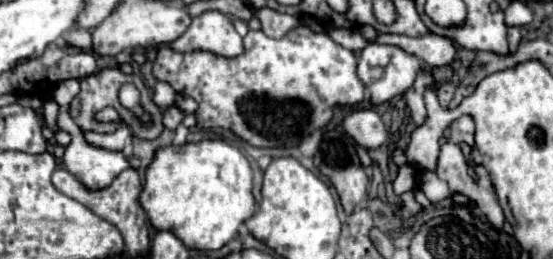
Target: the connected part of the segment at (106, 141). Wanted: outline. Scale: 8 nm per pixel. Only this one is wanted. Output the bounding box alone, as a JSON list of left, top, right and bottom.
[86,117,130,151]

